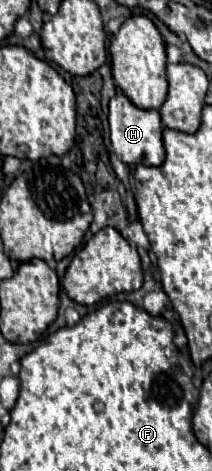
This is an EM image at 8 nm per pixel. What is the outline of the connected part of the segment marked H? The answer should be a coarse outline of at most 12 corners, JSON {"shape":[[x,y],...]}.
{"shape":[[110,99],[110,141],[126,165],[164,161],[160,113]]}

